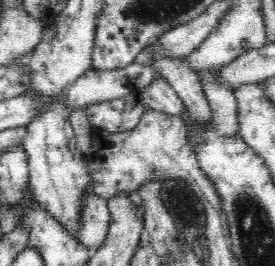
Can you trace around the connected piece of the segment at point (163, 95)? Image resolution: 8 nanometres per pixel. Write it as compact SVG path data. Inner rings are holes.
M154 79L149 87L146 87L138 94L138 100L152 110L170 114L171 116L178 116L179 118L182 118L182 112L184 112L185 108L184 102L166 79Z

